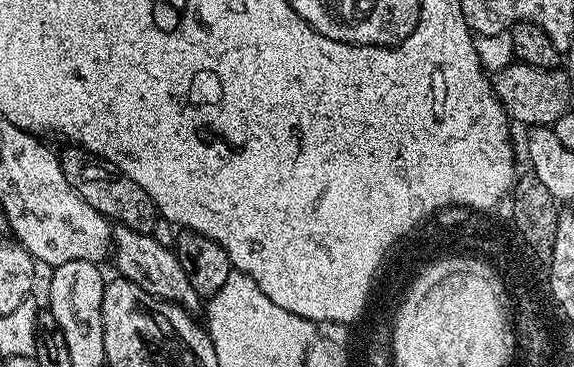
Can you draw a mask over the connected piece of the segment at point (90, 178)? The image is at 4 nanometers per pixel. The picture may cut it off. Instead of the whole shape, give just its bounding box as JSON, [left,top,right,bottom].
[59,147,159,234]

